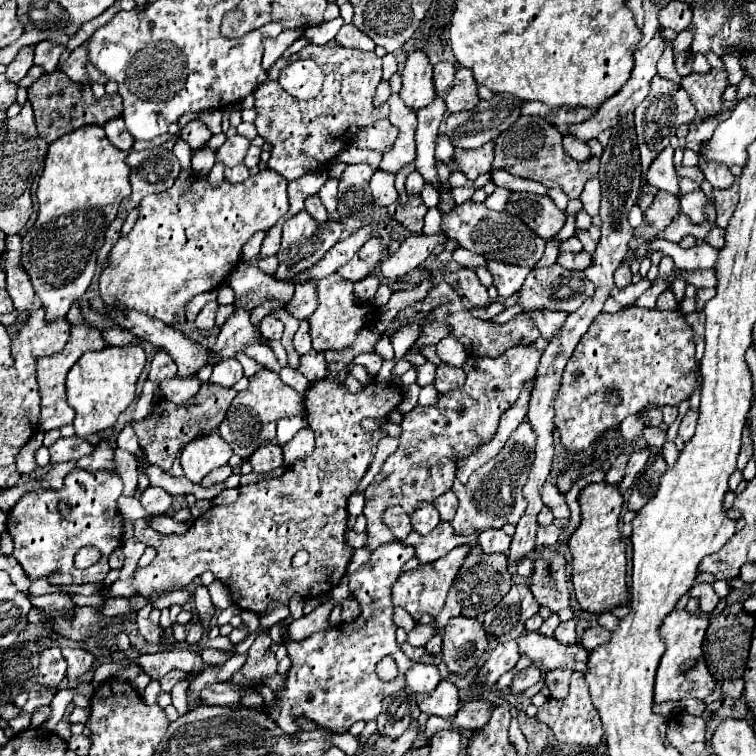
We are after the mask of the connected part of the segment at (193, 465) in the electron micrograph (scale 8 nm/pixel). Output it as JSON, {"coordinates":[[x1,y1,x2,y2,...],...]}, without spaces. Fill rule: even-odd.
{"coordinates":[[210,434,198,440,192,440,182,450,182,468,184,476,192,484,200,484,200,480,210,474,214,468,228,464,232,456,230,446,220,438,220,434]]}

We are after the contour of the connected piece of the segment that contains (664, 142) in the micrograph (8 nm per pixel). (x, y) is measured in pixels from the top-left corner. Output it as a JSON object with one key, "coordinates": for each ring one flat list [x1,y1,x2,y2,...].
{"coordinates":[[656,74,652,78,650,94,634,112,634,124,636,124,636,134,638,134,638,146,640,146,640,160,642,160,644,170,656,158,656,154,662,152,670,144,670,138,676,134,676,126,692,122,694,116,696,116,696,110,690,102,686,90,680,84,676,84,674,80,666,80]]}

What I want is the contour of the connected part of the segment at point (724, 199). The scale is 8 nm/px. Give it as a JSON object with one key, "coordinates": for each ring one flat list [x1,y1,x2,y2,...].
{"coordinates":[[732,186,728,190,714,190,714,204,716,204,716,224,720,228,728,226,728,218,732,218,732,210,736,208,738,198,738,186]]}

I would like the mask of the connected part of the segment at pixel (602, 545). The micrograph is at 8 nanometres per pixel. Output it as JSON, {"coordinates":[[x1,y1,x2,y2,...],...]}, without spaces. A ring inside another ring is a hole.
{"coordinates":[[606,482,588,484,580,496,582,522,570,536,568,548,572,554,572,584,578,604,592,612,602,614,610,612,616,606,624,606,628,602,626,588,626,544,618,530,620,512,622,512,622,494,616,486]]}

